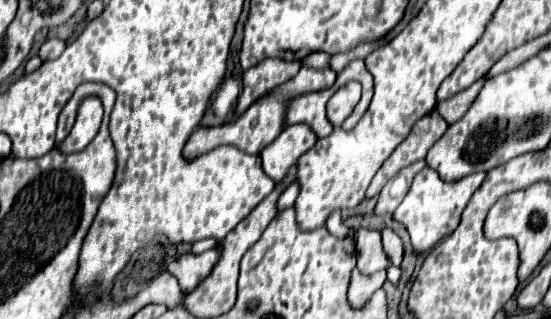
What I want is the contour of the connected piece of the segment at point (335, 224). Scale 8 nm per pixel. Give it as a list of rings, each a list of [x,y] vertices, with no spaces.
[[[341,210],[334,211],[330,216],[329,220],[325,222],[325,226],[327,226],[327,230],[329,232],[339,238],[344,238],[348,236],[349,229],[345,224],[343,224],[343,220],[341,217]]]

